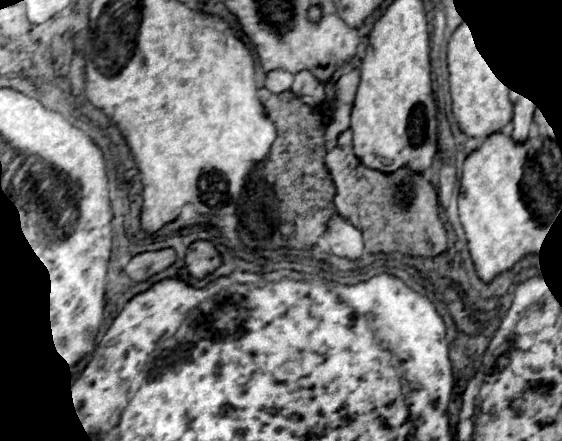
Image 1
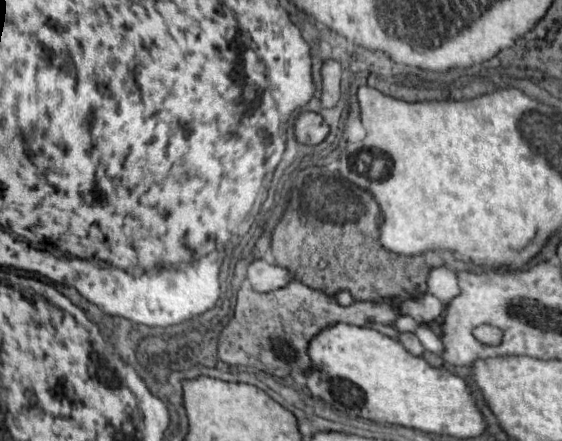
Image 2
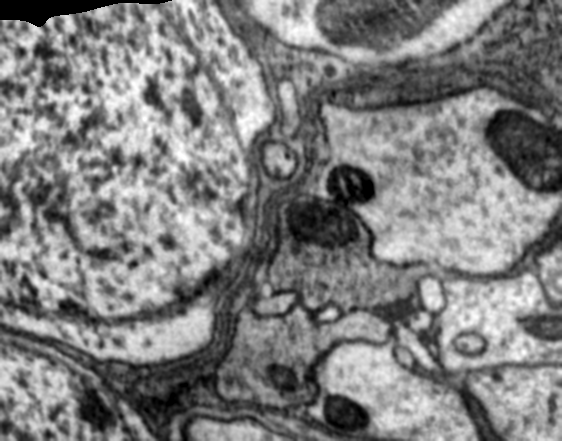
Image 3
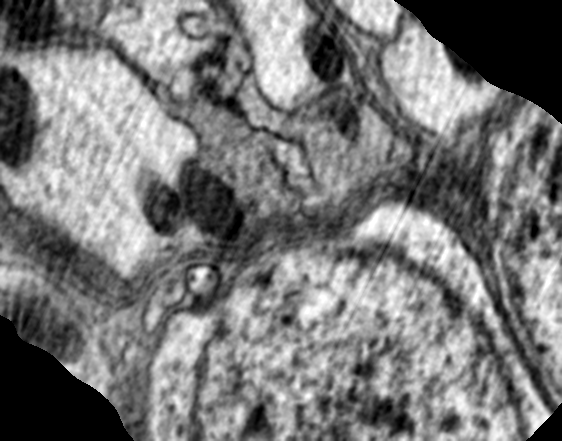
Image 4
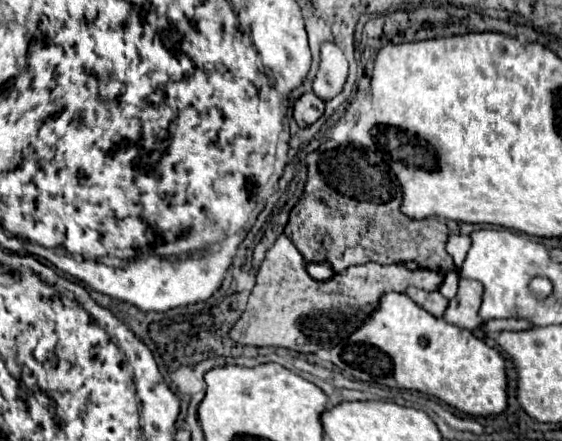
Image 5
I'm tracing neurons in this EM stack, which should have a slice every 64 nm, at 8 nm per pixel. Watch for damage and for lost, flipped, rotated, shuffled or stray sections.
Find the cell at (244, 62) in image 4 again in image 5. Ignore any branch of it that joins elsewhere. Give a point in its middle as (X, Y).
(433, 302)

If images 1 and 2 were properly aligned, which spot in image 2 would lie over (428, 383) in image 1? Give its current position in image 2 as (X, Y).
(99, 281)

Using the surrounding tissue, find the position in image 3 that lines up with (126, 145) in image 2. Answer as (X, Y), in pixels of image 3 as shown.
(92, 183)

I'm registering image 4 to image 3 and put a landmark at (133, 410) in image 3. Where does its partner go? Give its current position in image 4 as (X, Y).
(493, 203)

